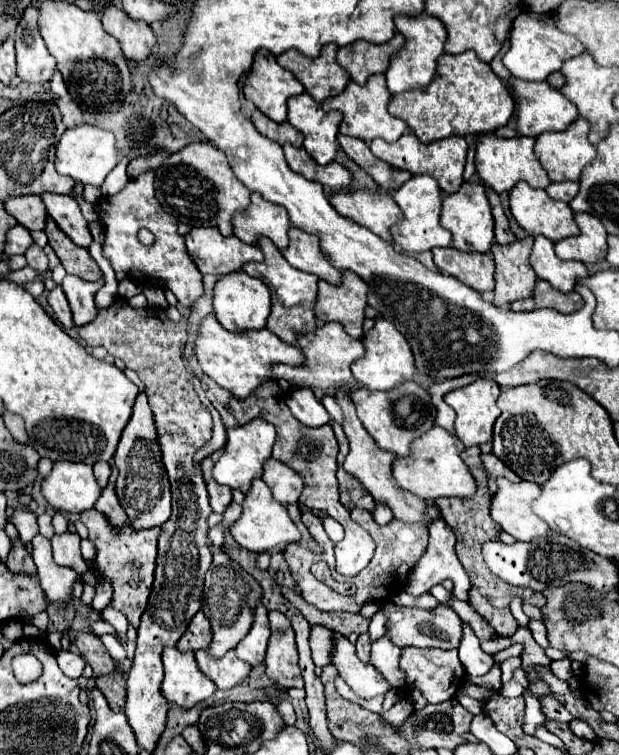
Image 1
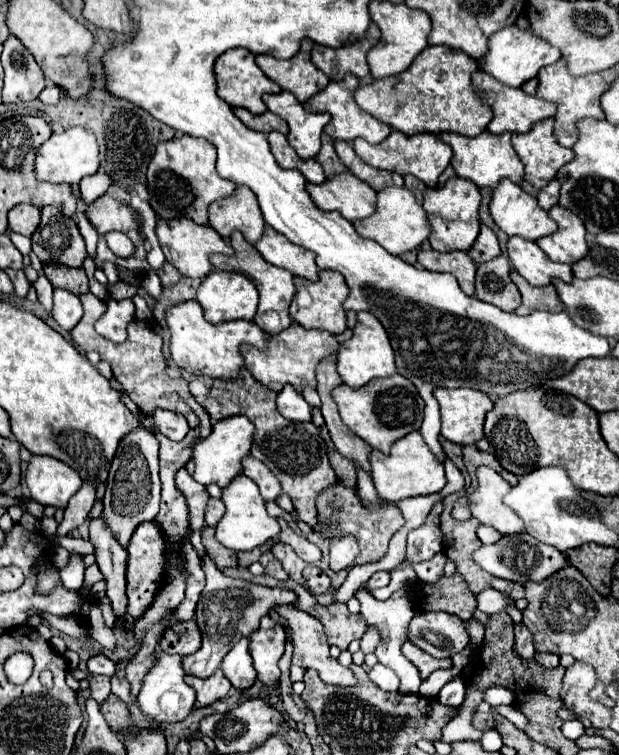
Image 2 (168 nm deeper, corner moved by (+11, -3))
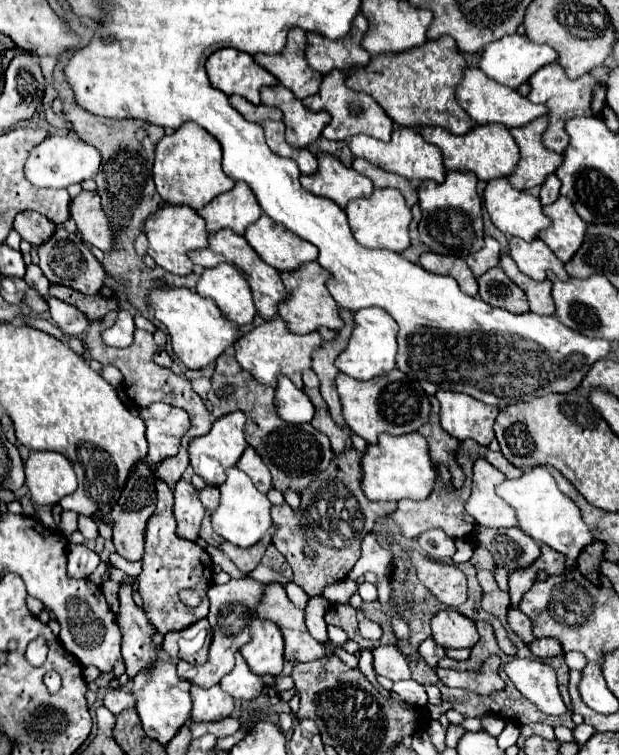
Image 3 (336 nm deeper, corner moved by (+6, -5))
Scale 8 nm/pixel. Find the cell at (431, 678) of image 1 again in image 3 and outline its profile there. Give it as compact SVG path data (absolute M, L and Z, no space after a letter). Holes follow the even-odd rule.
M427 638L421 646L419 646L419 652L423 656L423 660L429 664L429 666L437 666L437 662L441 658L445 658L445 650L441 646L437 646L431 638Z

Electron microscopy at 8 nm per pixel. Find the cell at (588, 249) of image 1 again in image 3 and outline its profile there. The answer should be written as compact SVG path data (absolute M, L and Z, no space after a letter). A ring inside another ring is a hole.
M559 196L557 202L543 206L543 212L551 218L551 226L539 234L539 238L553 250L561 262L569 262L581 248L587 224L577 216L569 198Z

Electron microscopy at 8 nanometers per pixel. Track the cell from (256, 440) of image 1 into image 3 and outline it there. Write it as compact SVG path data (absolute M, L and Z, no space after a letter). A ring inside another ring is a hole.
M237 410L237 412L231 412L231 414L215 420L209 434L191 440L191 444L189 444L191 466L193 466L195 474L201 476L209 486L221 486L225 482L225 470L231 468L231 466L237 466L243 450L247 448L245 422L247 422L245 414L241 414Z

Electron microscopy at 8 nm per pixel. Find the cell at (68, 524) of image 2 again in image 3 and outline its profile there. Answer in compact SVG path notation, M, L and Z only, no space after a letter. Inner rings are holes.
M79 516L79 532L89 538L89 540L95 540L99 536L97 532L97 524L93 522L93 518L87 518L87 516Z

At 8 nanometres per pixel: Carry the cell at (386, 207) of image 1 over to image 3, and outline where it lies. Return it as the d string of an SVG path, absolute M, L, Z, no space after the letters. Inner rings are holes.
M317 154L317 160L319 170L313 176L301 176L303 188L315 196L329 198L345 208L351 200L367 198L373 192L373 182L367 176L343 166L337 158L329 154Z

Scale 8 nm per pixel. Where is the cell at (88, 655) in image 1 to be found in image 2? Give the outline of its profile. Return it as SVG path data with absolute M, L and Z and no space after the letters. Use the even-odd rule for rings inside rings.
M90 676L90 690L96 702L104 702L110 694L110 678L108 676Z

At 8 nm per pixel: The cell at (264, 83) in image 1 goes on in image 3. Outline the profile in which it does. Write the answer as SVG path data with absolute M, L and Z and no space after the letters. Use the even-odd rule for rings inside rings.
M221 48L207 60L207 74L211 84L227 96L239 94L251 104L259 106L259 90L263 86L275 86L277 78L265 68L255 64L253 56L235 48Z

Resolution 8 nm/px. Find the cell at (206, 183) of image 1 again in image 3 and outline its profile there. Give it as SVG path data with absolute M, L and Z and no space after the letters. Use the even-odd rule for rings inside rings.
M187 122L171 136L165 136L155 150L155 166L153 178L157 192L171 206L191 206L193 210L201 210L215 196L231 190L235 180L225 176L221 170L221 146L219 142L201 126Z

